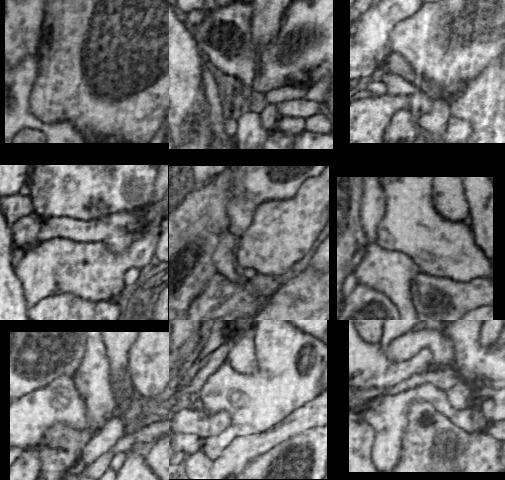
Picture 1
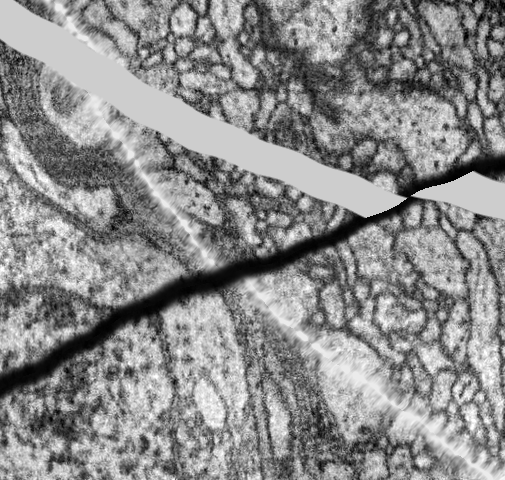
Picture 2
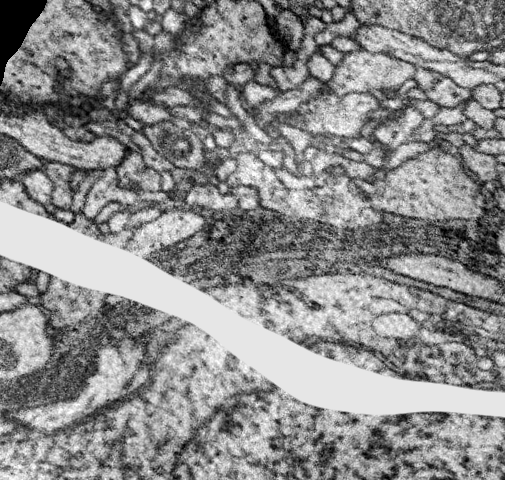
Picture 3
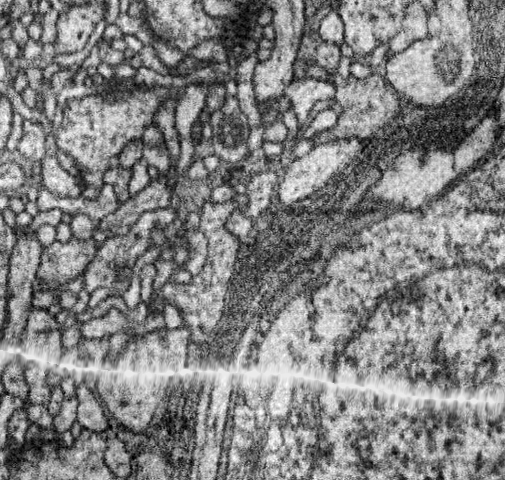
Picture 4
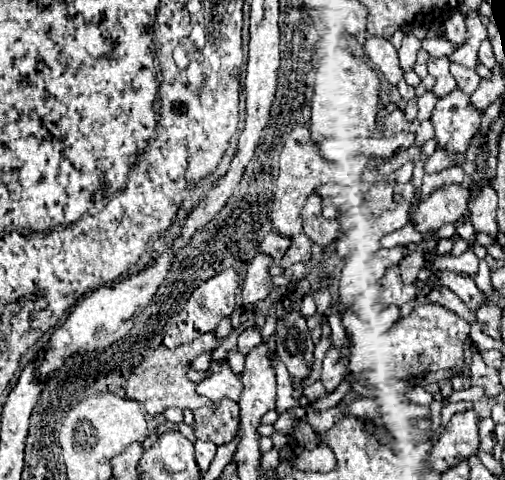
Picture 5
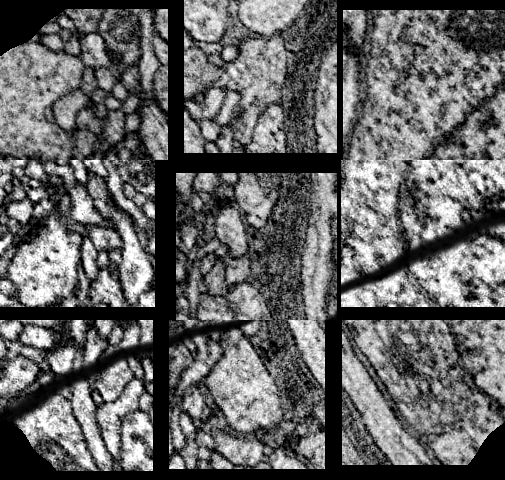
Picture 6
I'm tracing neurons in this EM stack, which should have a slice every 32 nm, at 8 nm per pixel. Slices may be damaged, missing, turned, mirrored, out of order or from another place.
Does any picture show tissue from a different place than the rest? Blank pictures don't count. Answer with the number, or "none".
1

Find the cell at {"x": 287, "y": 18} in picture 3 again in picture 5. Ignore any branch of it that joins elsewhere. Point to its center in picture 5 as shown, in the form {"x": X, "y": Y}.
{"x": 463, "y": 284}

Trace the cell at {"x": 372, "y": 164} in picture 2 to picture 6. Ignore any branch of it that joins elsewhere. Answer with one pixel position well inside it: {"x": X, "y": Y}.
{"x": 88, "y": 262}

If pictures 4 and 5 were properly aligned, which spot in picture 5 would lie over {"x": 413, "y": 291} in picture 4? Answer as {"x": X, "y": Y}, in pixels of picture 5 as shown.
{"x": 90, "y": 203}

